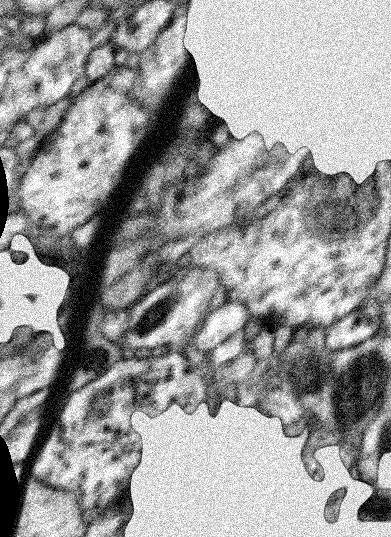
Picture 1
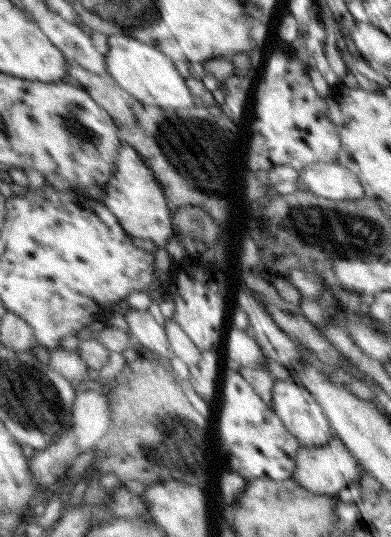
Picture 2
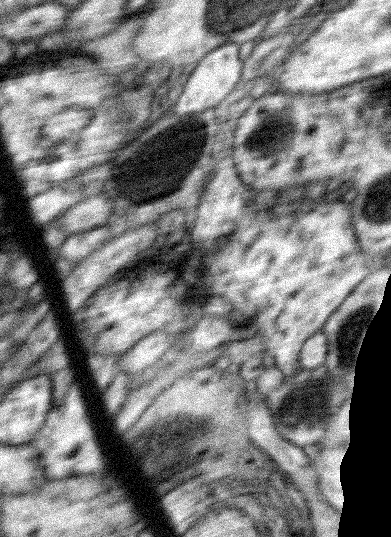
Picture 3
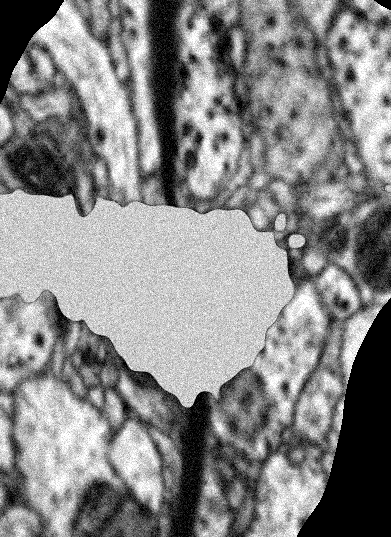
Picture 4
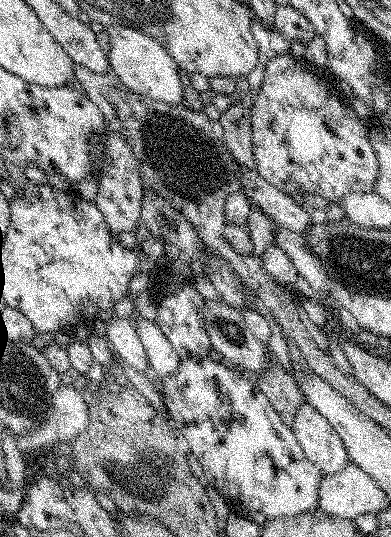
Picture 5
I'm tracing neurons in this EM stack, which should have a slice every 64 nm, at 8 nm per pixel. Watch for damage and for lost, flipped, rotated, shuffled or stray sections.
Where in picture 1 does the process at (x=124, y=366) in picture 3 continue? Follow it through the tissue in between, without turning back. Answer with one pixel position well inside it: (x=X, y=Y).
(x=229, y=319)

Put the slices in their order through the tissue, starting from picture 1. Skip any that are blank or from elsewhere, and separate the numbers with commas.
1, 4, 5, 2, 3

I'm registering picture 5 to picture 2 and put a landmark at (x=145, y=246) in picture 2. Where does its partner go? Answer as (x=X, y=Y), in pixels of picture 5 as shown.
(x=121, y=243)

